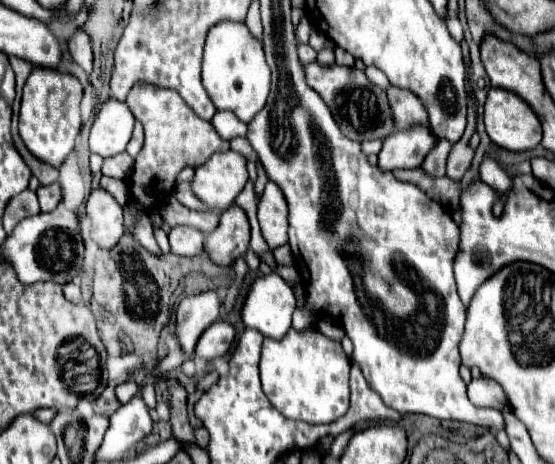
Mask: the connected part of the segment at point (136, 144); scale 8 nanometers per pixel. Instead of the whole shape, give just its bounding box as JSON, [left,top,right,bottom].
[126,121,144,158]

